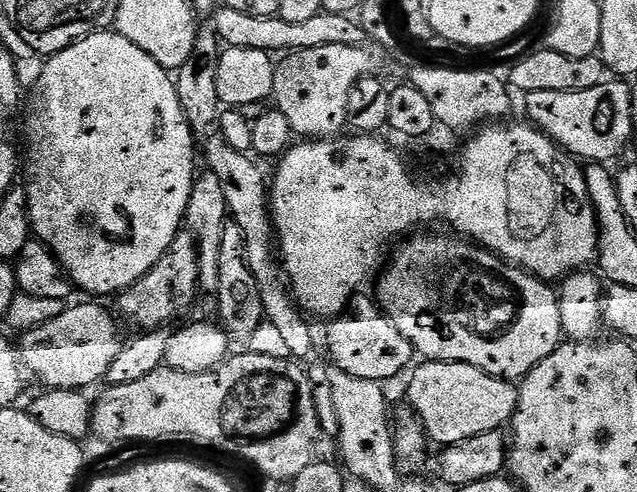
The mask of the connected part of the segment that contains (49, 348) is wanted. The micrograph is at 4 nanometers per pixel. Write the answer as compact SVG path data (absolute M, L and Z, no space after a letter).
M85 302L89 303L58 310L52 317L30 326L19 342L24 370L28 374L30 371L39 382L46 383L46 388L88 389L97 381L103 381L109 374L111 363L122 356L124 342L117 334L116 316L95 304L98 302Z

